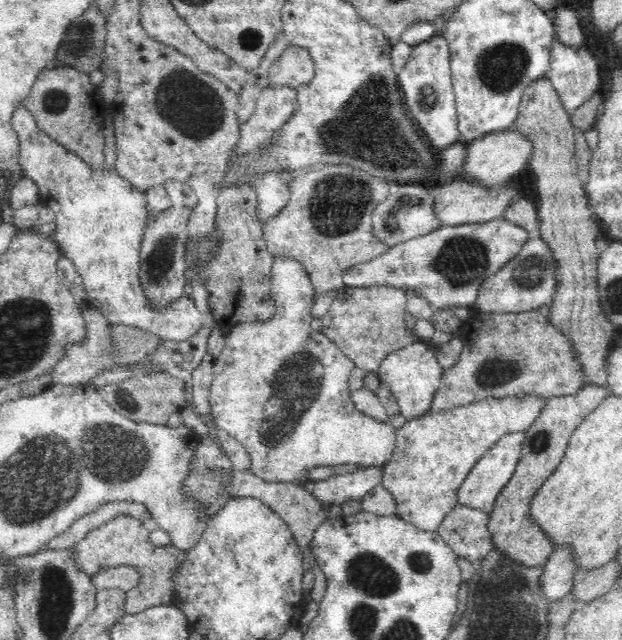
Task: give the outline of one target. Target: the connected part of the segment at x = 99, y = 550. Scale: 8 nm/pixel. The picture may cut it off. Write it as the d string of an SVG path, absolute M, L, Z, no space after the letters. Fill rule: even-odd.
M119 515L102 527L89 531L87 536L78 541L72 549L74 564L91 577L97 575L99 571L117 565L130 565L137 568L141 574L139 583L143 585L149 583L149 597L137 597L137 605L133 605L131 610L133 614L155 606L173 604L175 584L172 573L185 561L186 553L183 550L171 544L165 547L155 545L149 539L151 530L152 528L145 527L141 520L131 515Z

